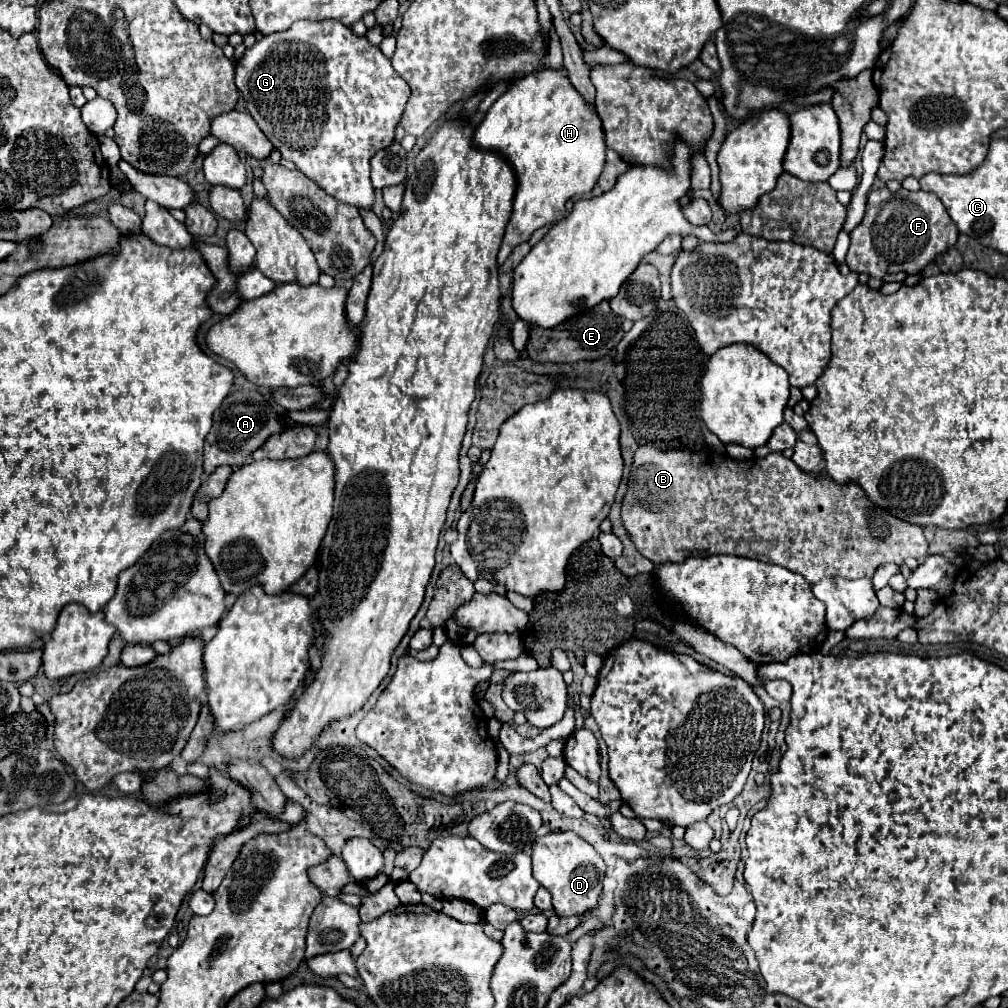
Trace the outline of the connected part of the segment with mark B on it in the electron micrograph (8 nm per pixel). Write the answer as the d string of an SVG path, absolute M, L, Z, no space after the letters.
M638 447L628 491L622 499L622 521L634 547L656 565L668 561L682 563L692 555L742 555L782 565L800 573L812 585L824 577L872 577L882 563L902 565L908 557L920 561L928 555L922 527L904 523L876 507L854 483L838 485L830 477L818 479L800 471L794 461L786 459L782 453L770 453L764 459L736 461L712 449L658 451Z

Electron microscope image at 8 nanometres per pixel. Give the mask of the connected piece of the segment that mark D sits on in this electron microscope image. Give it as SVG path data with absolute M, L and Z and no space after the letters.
M562 831L538 837L532 845L532 865L536 881L552 893L552 905L556 915L580 915L596 907L606 875L606 865L596 849L584 843L584 839L580 839L576 833Z

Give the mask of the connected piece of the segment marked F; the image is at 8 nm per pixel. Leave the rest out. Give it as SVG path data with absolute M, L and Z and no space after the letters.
M886 187L872 189L866 203L866 215L862 223L850 233L850 249L846 263L856 273L868 273L870 277L880 277L880 279L900 271L908 275L916 275L928 263L932 263L932 257L936 257L936 253L944 253L944 249L950 249L958 241L958 233L960 231L956 223L950 219L948 211L944 209L942 201L936 195L926 191L908 191L904 187L900 187L896 193L892 193Z

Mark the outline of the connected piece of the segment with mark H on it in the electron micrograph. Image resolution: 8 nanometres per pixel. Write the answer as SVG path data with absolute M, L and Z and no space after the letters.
M542 69L510 85L488 109L472 141L476 149L504 157L516 175L512 217L498 253L500 265L510 251L526 243L536 229L564 219L566 201L578 193L592 191L606 159L602 121L594 109L588 109L588 105L580 101L580 93L576 93L568 77L564 77L564 69Z

